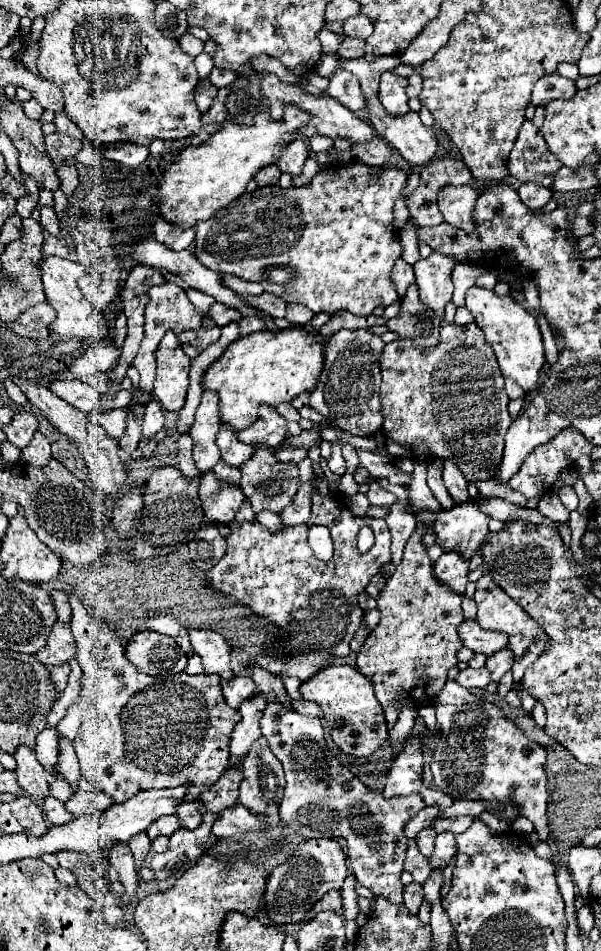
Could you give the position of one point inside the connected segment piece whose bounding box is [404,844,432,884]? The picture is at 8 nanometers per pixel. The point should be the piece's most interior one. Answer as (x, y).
(417, 865)

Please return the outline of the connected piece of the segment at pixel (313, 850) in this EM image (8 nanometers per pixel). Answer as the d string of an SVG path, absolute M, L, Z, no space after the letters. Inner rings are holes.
M332 838L306 840L296 846L296 852L280 866L276 866L268 878L264 904L266 914L272 924L292 924L302 922L304 914L328 892L340 890L344 878L348 876L346 854L340 844Z

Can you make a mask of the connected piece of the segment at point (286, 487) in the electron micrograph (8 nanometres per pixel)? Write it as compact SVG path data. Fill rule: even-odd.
M260 446L250 456L250 460L240 466L240 472L242 472L240 490L252 502L254 512L262 512L262 510L282 512L292 502L292 498L296 496L296 492L300 488L298 464L282 464L280 460L276 460L276 454L270 452L268 446Z

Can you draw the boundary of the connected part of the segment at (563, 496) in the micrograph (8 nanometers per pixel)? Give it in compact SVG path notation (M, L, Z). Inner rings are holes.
M562 486L562 488L558 490L558 496L560 496L560 502L562 502L568 510L576 510L576 506L578 506L578 496L576 496L576 492L574 492L572 486Z

